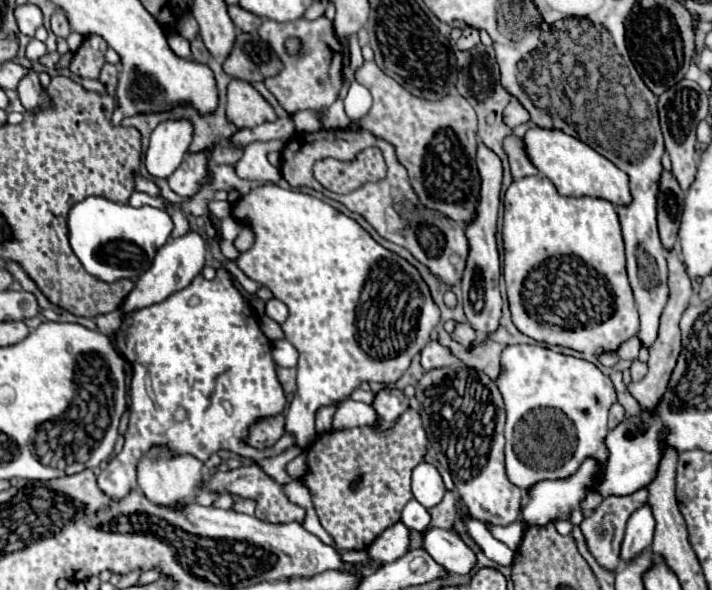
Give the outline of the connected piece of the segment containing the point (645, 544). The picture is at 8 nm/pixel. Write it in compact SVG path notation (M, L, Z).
M644 505L642 509L634 511L628 521L620 559L624 563L634 561L640 553L652 547L652 537L654 537L654 517L650 513L650 505Z

